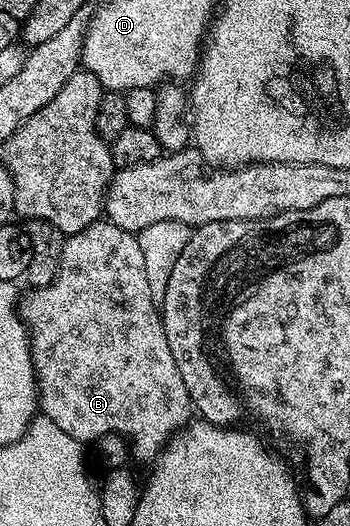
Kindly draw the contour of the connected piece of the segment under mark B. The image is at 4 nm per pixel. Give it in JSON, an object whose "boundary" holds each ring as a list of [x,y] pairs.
{"boundary":[[[100,221],[81,229],[81,233],[66,236],[57,277],[49,285],[27,291],[19,300],[19,315],[31,337],[31,360],[35,370],[35,386],[39,389],[38,410],[46,415],[49,421],[53,421],[53,425],[57,425],[61,433],[69,433],[69,437],[80,441],[97,441],[103,435],[124,435],[131,444],[131,459],[140,459],[141,462],[150,464],[159,458],[159,454],[176,431],[187,426],[193,415],[192,401],[186,391],[185,382],[181,379],[181,373],[178,372],[177,361],[173,361],[160,308],[153,301],[153,293],[149,293],[149,280],[145,278],[145,253],[141,253],[139,240],[132,232],[109,221]]]}

